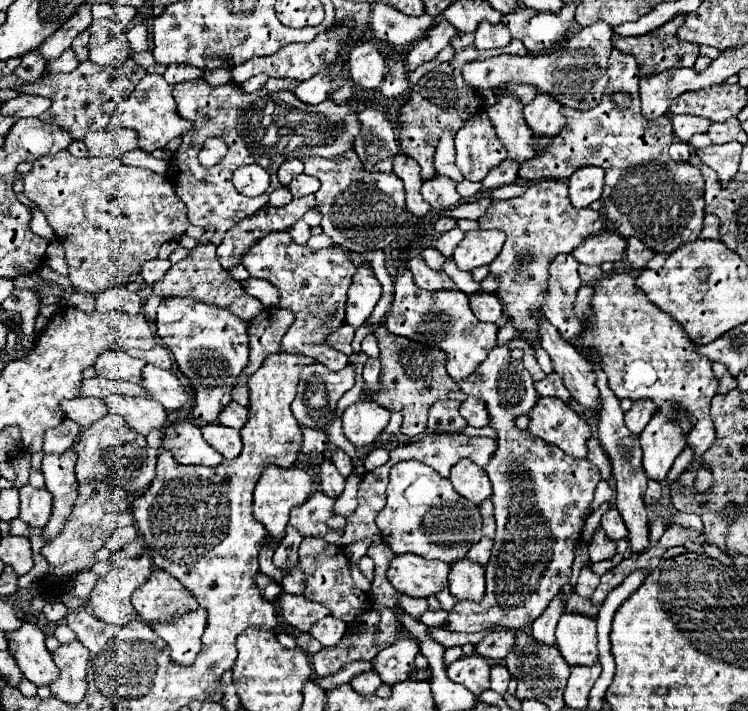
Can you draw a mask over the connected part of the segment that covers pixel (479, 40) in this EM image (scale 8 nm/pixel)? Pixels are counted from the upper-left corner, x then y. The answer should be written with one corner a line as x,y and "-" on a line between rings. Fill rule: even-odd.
481,21
475,31
475,47
479,49
495,49
511,43
511,33
503,23
491,25
489,21

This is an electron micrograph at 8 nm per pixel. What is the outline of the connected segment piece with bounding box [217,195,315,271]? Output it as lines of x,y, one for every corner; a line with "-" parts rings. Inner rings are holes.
307,195
301,199
293,199
287,207
263,207
259,209
255,215
235,223
235,227
231,227
223,239
223,243
217,247
217,259
223,265
223,269
233,269
235,265
241,263
243,253
251,247
251,243
255,243
257,239
261,239
267,233
273,231
285,231
287,227
295,225
305,211
309,211
311,207
315,207
315,197

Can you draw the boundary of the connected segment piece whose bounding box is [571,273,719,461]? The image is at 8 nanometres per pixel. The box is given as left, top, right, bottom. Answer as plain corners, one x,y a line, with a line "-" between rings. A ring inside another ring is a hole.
619,273
619,275
603,277
593,285
593,289
595,289
595,295
589,303
591,315
583,321
583,335
571,341
573,347
587,349
587,355
591,353
599,355
601,367
607,375
607,385
619,399
625,399
625,397
631,401
651,399
657,405
657,409
663,411
663,415
669,415
669,419
677,417
675,407
681,405
683,411
689,413
689,419
691,419
693,431
689,431
687,435
687,445
695,449
695,461
697,461
715,441
715,429
713,429
713,421
709,415
709,401
717,393
719,381
715,379
711,371
711,361
705,355
699,355
695,351
695,343
687,337
683,327
669,313
653,305
647,299
647,295
643,295
643,291
635,287
635,279
631,275

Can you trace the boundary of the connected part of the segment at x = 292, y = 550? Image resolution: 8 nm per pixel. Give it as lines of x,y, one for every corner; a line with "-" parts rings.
289,525
287,527
287,533
285,533
281,545
279,545
279,549
273,555
275,567
287,569
287,567
295,565
297,563
297,549
299,549
301,541
303,541
303,537
299,533
295,533
295,527
293,525

